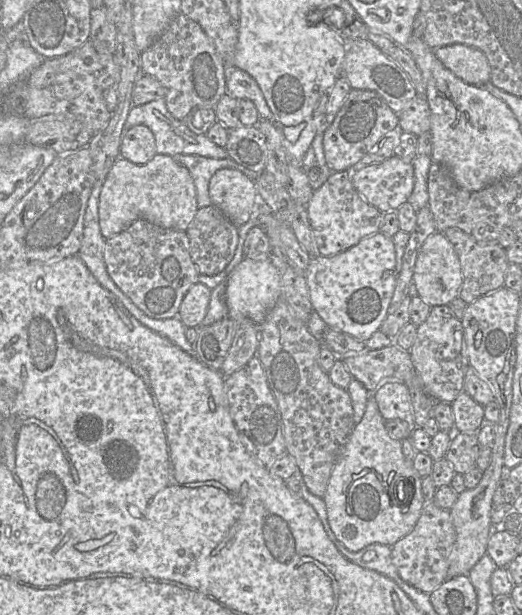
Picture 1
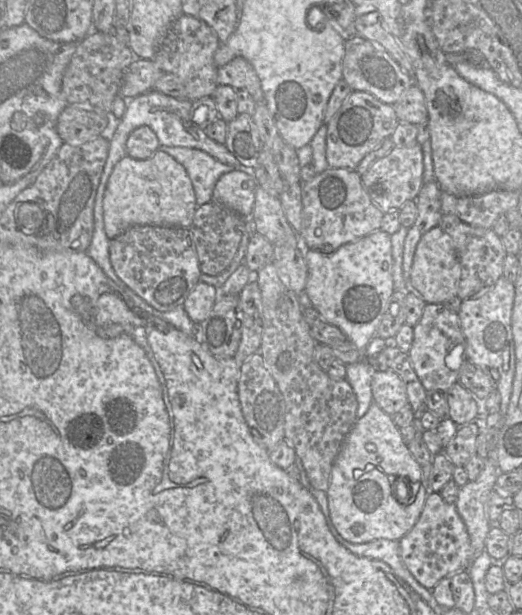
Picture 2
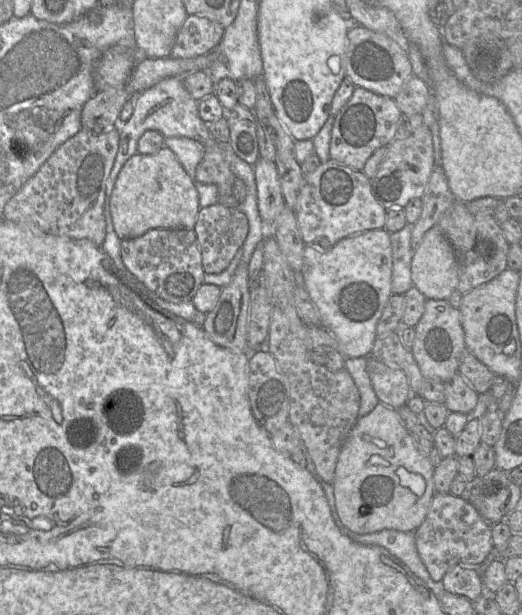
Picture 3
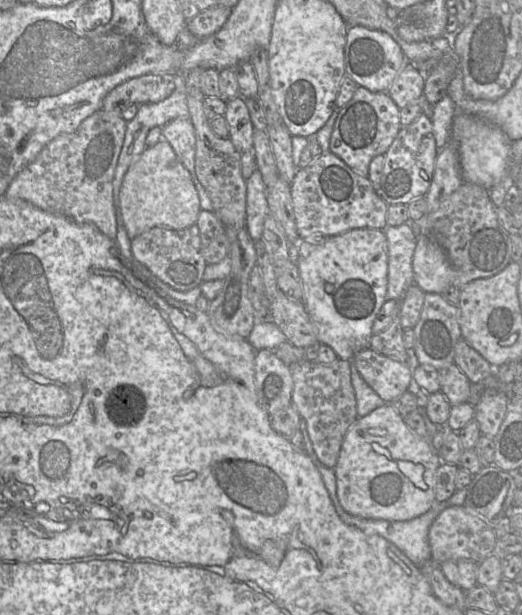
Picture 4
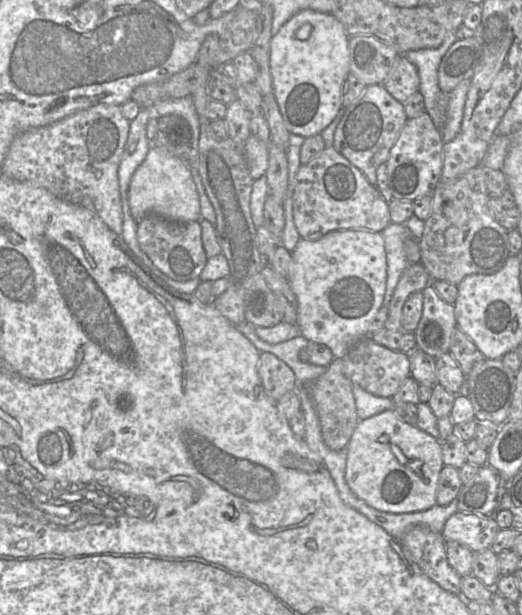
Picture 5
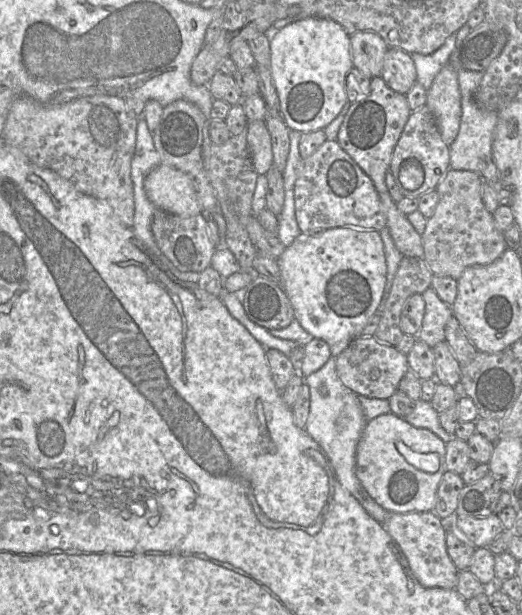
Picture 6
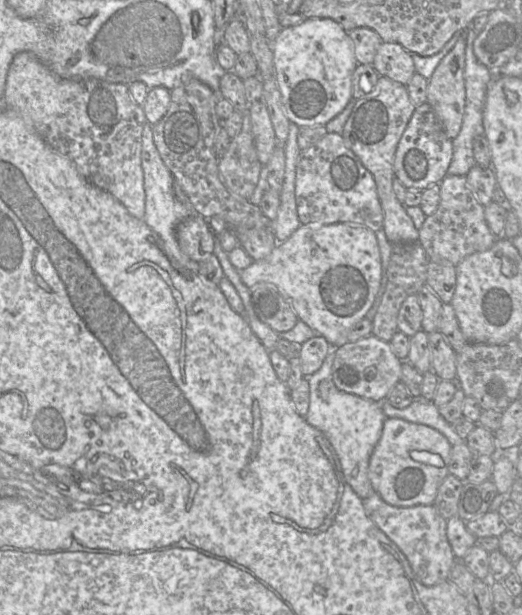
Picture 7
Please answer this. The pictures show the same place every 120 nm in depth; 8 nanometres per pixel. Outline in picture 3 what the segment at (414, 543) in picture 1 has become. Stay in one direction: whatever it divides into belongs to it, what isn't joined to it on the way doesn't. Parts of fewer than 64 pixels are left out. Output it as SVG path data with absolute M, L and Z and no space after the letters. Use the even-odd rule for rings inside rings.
M435 493L424 521L414 532L417 552L430 579L440 582L445 573L455 566L477 568L488 563L494 551L491 527L462 497Z

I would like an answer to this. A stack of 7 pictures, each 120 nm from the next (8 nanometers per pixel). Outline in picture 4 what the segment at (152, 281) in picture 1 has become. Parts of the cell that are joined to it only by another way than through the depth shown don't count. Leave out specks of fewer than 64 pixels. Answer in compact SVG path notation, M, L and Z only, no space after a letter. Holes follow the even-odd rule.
M197 224L180 230L151 228L131 240L131 251L138 262L175 290L189 291L203 282L207 263L201 253L201 239Z

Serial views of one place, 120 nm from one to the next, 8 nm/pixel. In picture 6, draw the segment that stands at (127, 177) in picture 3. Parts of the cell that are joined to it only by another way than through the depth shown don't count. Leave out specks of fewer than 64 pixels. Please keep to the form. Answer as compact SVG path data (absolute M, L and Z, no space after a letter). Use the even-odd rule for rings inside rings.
M159 164L145 177L143 187L157 209L182 218L202 213L192 179L176 168Z

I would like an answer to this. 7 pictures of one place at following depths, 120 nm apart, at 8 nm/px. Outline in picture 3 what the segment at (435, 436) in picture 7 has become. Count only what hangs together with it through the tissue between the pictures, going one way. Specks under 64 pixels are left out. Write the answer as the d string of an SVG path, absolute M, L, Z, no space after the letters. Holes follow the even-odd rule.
M379 402L369 414L357 419L338 455L332 486L335 498L335 508L341 523L351 532L360 535L370 534L384 529L402 532L415 532L424 521L429 511L433 496L436 493L433 484L434 469L435 467L432 465L429 457L424 456L418 450L410 431L404 427L397 409Z

